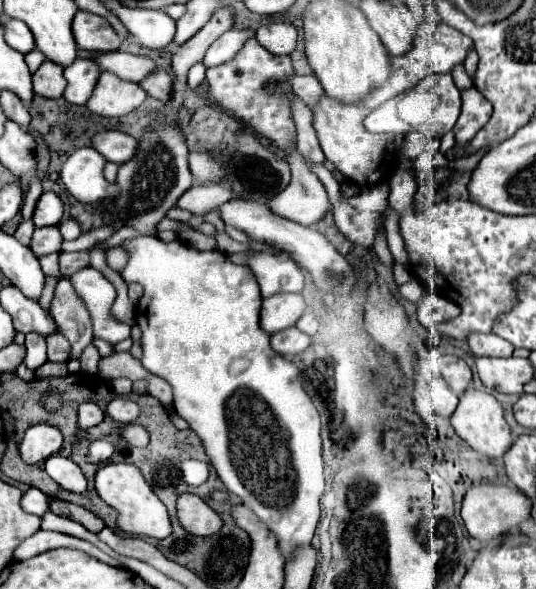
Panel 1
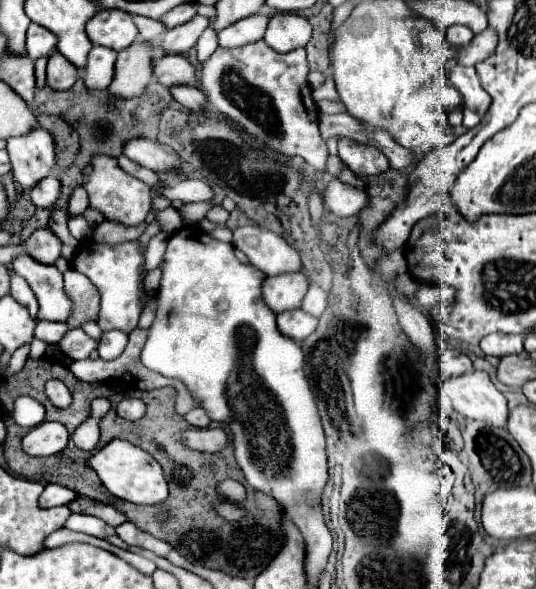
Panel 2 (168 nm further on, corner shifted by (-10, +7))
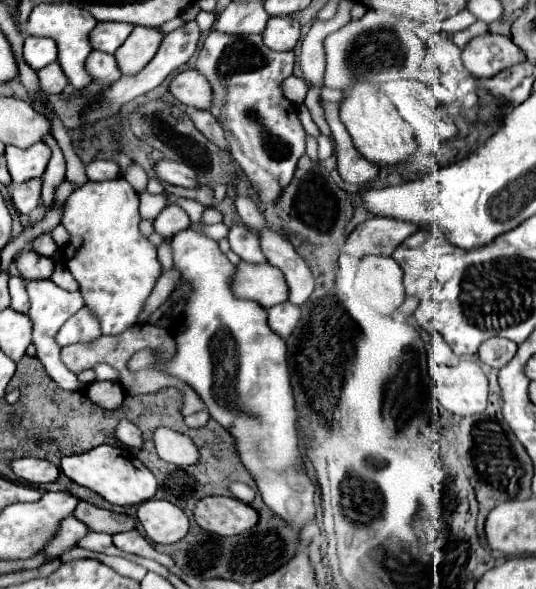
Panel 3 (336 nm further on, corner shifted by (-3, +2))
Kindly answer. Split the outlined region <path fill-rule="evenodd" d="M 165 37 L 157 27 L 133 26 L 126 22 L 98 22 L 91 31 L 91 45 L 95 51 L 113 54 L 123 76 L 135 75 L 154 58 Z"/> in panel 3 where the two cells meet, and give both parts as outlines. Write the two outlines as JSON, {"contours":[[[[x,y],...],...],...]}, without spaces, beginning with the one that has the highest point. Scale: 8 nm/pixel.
{"contours":[[[[98,22],[91,31],[91,45],[95,51],[114,54],[124,44],[134,26],[126,22]]],[[[134,26],[134,30],[124,41],[114,57],[123,76],[135,75],[154,58],[165,37],[157,27]]]]}

